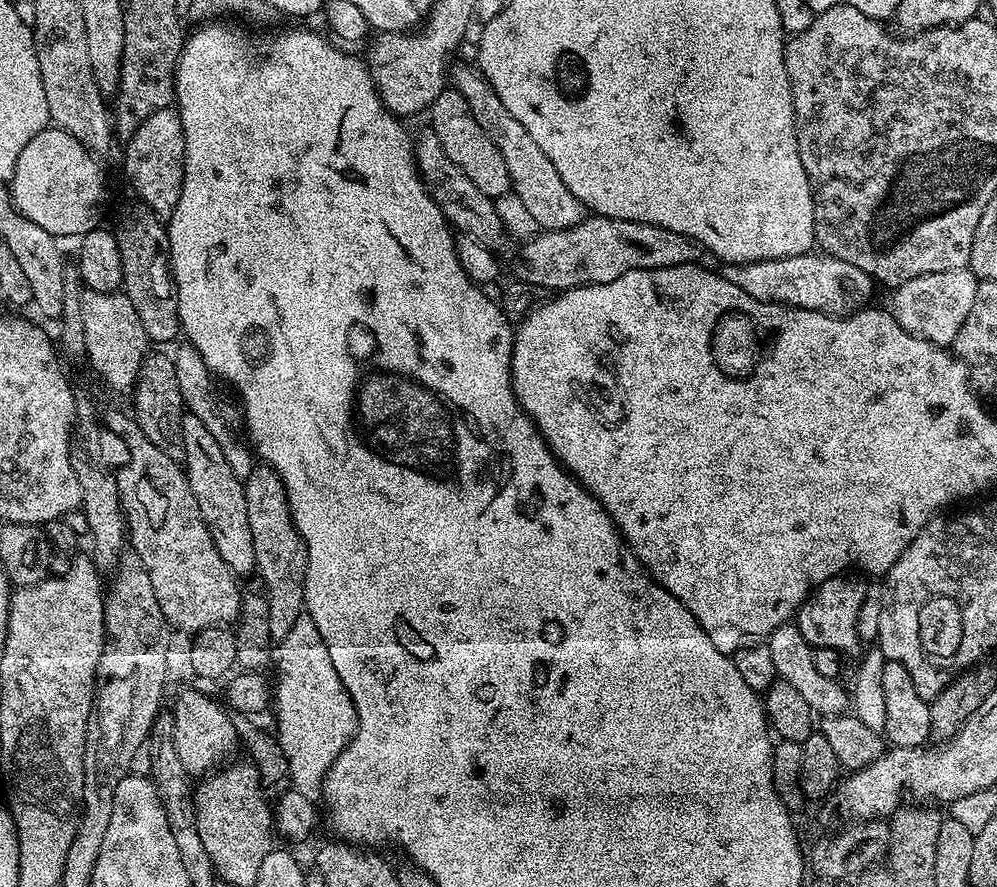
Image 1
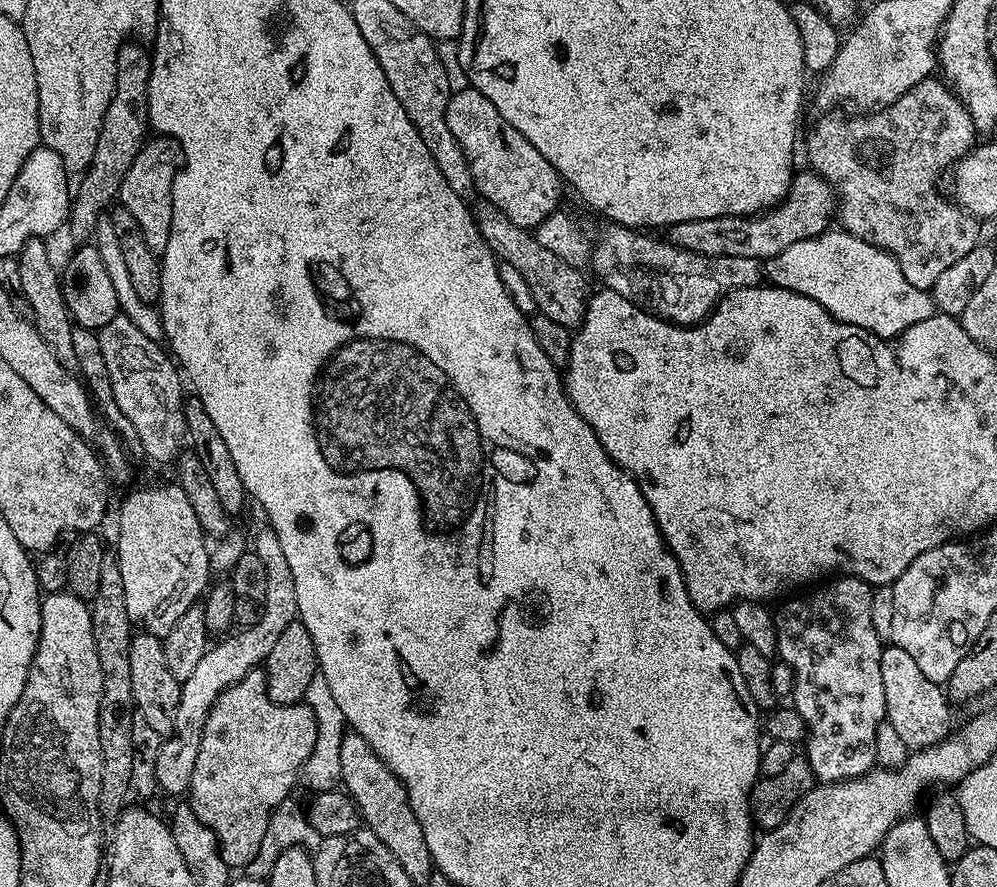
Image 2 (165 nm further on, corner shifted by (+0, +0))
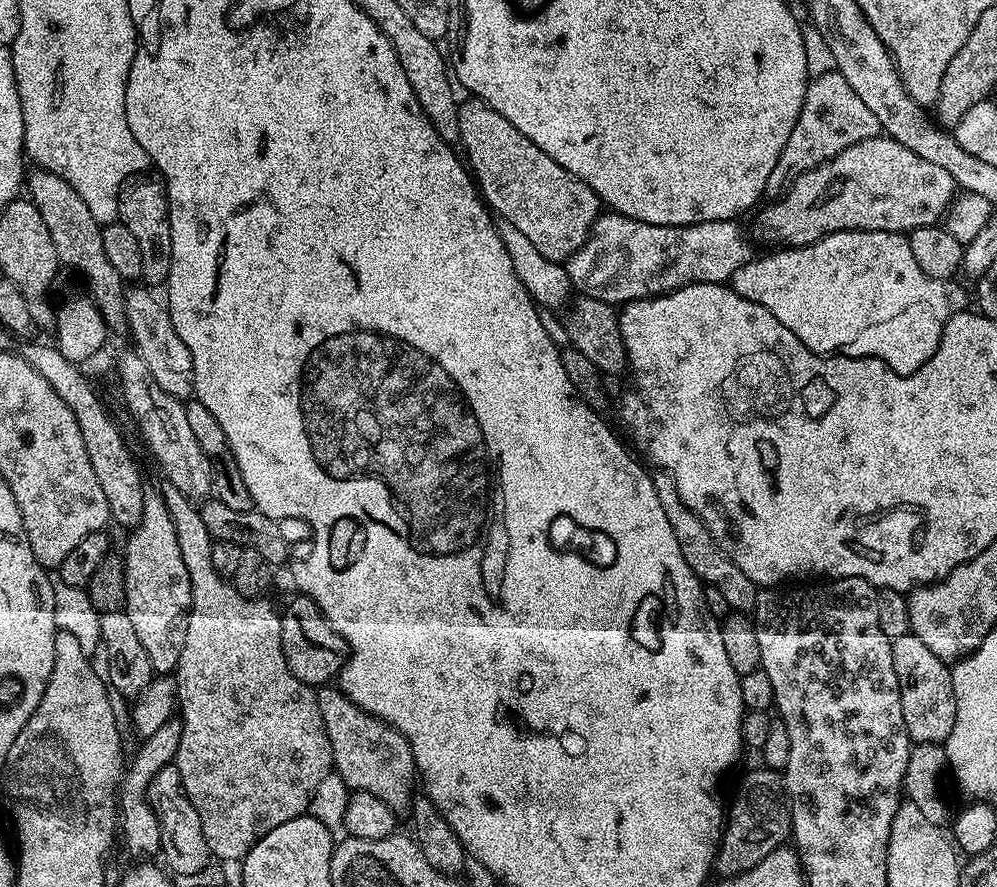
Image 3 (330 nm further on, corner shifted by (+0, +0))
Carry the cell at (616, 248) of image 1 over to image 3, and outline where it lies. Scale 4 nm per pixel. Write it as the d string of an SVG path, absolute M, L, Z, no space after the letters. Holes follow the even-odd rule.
M871 136L854 146L846 146L842 154L822 162L814 170L806 170L783 196L765 203L759 209L760 232L776 246L804 248L830 234L839 232L898 232L910 234L915 228L931 228L945 219L948 207L958 195L950 170L942 170L927 158L918 158L914 150L906 150L891 136Z

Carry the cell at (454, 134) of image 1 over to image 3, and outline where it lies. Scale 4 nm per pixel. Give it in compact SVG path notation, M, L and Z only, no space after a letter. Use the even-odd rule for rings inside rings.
M468 98L468 101L459 105L456 113L458 130L460 131L459 143L464 144L463 155L466 157L467 167L470 169L480 195L487 207L499 219L510 222L521 234L526 234L535 248L541 252L547 260L567 261L569 256L584 245L594 222L602 214L600 199L590 190L586 182L582 182L574 174L562 170L550 154L538 150L522 130L510 126L498 110L494 110L489 104L483 104L481 100Z

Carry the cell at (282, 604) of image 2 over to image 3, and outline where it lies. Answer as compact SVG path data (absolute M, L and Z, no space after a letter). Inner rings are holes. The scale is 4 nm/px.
M173 718L173 719L168 720L164 726L159 727L159 729L154 732L154 734L152 734L148 737L145 737L142 742L142 744L144 744L144 745L142 745L141 748L137 750L136 757L134 757L133 760L131 757L130 767L127 769L127 771L125 771L124 779L121 780L121 782L120 782L120 791L118 793L118 828L119 828L119 831L122 833L122 840L123 840L123 836L124 836L124 844L126 847L128 847L129 854L132 856L140 856L140 857L136 857L136 858L152 858L152 857L155 857L152 855L154 855L154 854L157 855L157 853L160 852L160 816L156 812L156 805L151 804L148 800L148 791L150 790L150 784L152 782L154 782L154 776L156 774L158 774L158 770L162 770L164 767L167 766L167 764L171 764L171 763L173 763L173 761L175 761L176 751L178 750L178 746L180 745L181 725L182 724L179 719Z

